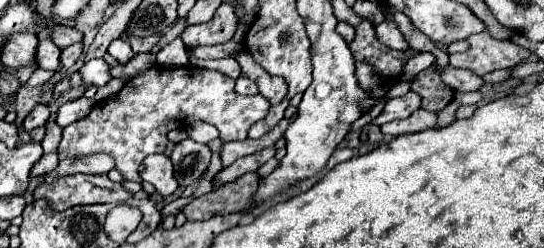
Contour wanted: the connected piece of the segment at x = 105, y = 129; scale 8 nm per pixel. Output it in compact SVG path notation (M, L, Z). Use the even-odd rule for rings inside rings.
M157 65L125 83L117 95L97 103L87 117L67 125L57 155L59 159L71 159L105 153L115 159L115 169L127 181L141 183L141 161L151 153L165 151L171 129L191 125L193 121L207 121L219 129L223 141L245 141L251 125L267 115L267 107L263 95L243 97L235 93L233 79L221 71Z

